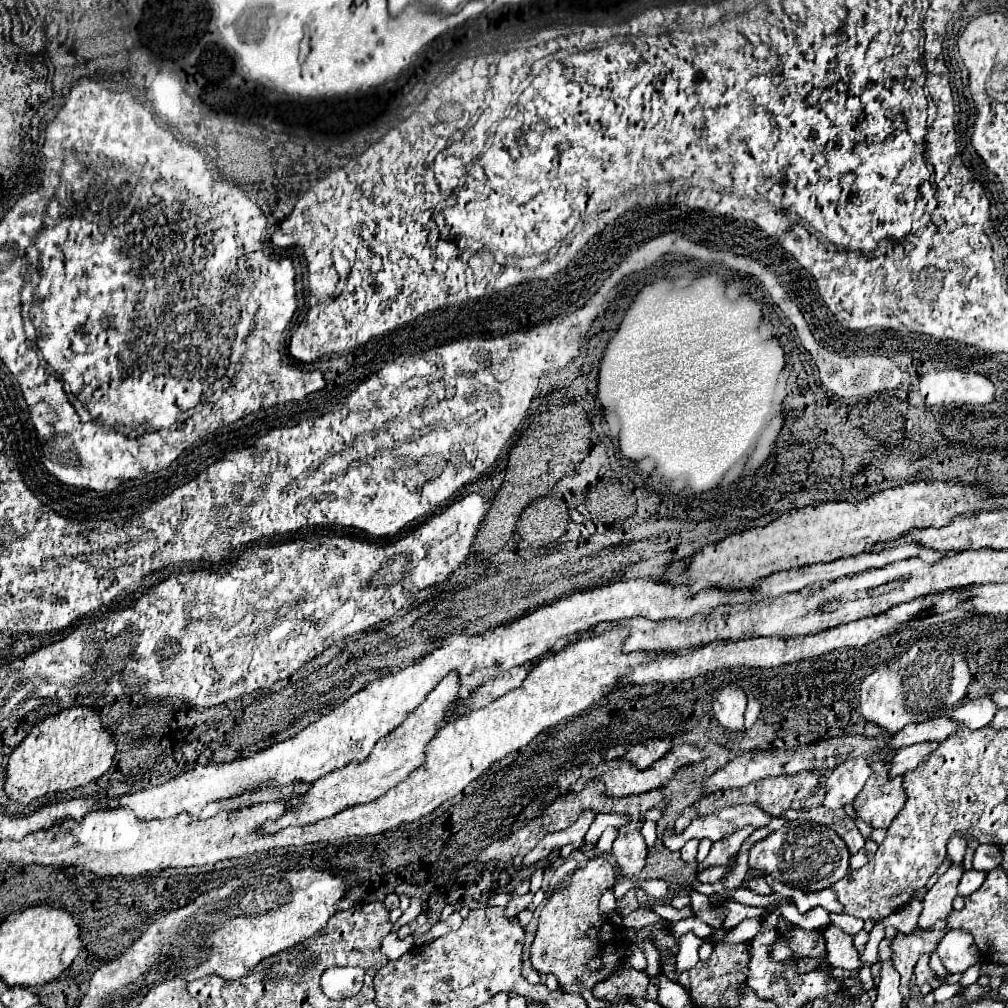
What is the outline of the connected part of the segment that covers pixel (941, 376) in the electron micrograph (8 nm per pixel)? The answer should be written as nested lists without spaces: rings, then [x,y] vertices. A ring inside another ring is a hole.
[[[962,369],[932,371],[920,377],[918,391],[928,407],[956,405],[956,409],[972,409],[978,403],[992,403],[996,397],[994,383],[980,375]]]

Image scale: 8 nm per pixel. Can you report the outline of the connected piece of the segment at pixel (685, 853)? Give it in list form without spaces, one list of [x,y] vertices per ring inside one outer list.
[[[690,839],[682,851],[680,851],[680,857],[686,861],[686,863],[694,863],[696,861],[696,851],[698,851],[698,841],[696,839]]]

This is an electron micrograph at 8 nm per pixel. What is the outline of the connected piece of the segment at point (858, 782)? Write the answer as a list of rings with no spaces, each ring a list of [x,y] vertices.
[[[856,757],[852,761],[836,767],[834,771],[830,771],[824,781],[828,787],[824,807],[836,809],[836,807],[844,807],[844,805],[852,803],[858,797],[858,793],[862,791],[864,783],[870,775],[872,775],[872,769],[864,757]]]

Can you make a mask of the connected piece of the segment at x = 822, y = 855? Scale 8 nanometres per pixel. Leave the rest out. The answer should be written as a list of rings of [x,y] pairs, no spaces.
[[[812,821],[788,823],[750,849],[752,869],[760,869],[762,873],[776,877],[784,885],[802,891],[822,891],[832,887],[850,873],[848,861],[850,853],[846,843],[832,829]]]

